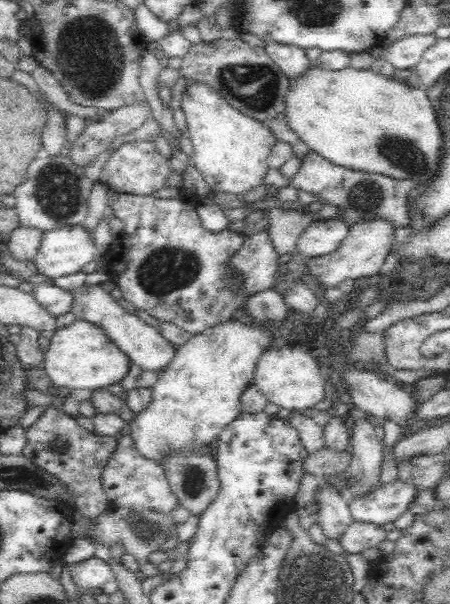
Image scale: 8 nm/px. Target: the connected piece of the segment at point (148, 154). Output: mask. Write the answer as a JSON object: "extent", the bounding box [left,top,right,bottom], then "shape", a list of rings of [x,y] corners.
{"extent":[100,140,172,195],"shape":[[[137,140],[130,144],[120,145],[105,162],[100,182],[111,190],[119,193],[149,195],[165,187],[168,177],[172,174],[169,158],[165,158],[155,148],[155,142]]]}

